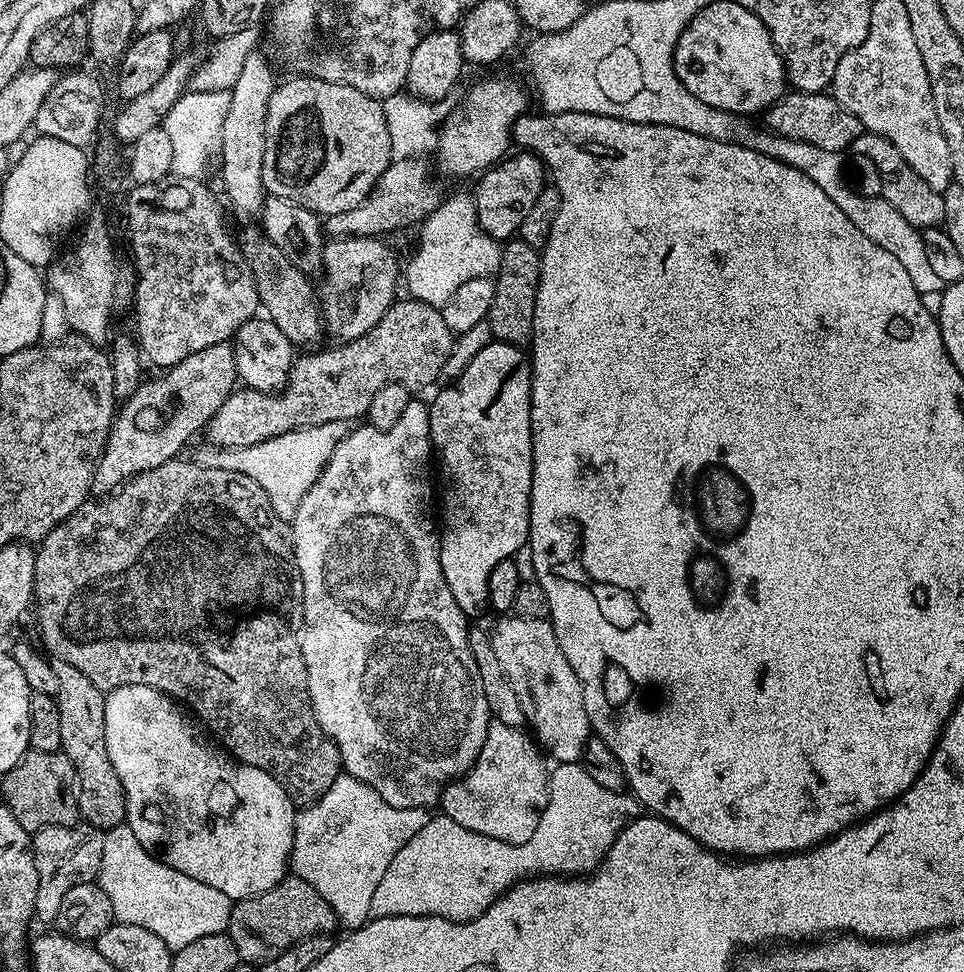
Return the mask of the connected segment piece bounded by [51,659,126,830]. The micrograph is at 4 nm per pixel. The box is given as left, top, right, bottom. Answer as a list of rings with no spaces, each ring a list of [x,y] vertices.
[[[58,659],[51,661],[54,674],[58,678],[58,690],[56,691],[56,705],[58,706],[58,714],[62,718],[62,742],[60,743],[61,749],[66,754],[66,758],[70,758],[70,762],[76,771],[76,801],[78,802],[78,810],[80,811],[80,820],[85,825],[107,830],[125,823],[126,820],[126,794],[122,790],[122,782],[118,778],[118,770],[114,770],[114,762],[110,762],[110,754],[106,750],[106,706],[104,705],[105,693],[98,690],[98,686],[94,686],[94,682],[90,682],[90,678],[86,678],[86,674],[82,674],[82,670],[77,670],[75,666],[70,666],[70,662],[62,662]]]

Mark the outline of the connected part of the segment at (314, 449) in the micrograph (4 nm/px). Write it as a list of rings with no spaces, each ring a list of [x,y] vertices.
[[[345,421],[326,422],[322,426],[300,428],[297,432],[272,436],[266,442],[258,442],[249,448],[204,446],[198,460],[207,468],[225,468],[254,478],[254,482],[258,482],[258,486],[266,490],[270,506],[276,511],[277,516],[285,522],[290,522],[298,510],[298,502],[302,502],[306,490],[314,486],[330,454],[345,434]]]

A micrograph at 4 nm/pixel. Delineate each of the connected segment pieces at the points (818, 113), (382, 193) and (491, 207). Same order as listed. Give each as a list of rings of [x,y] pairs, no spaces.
[[[785,91],[784,95],[767,109],[767,116],[766,124],[771,131],[786,138],[810,142],[810,146],[822,146],[822,150],[834,150],[839,153],[851,149],[862,131],[858,118],[854,118],[854,114],[850,114],[850,110],[843,108],[836,97],[827,91]]]
[[[418,158],[395,159],[379,176],[370,194],[358,206],[339,214],[328,216],[323,221],[329,237],[384,236],[404,225],[421,223],[442,201],[439,188],[432,182],[427,164]]]
[[[520,150],[515,154],[517,156],[505,155],[500,163],[492,165],[475,181],[474,199],[480,229],[497,242],[511,241],[519,233],[522,218],[526,218],[526,213],[534,207],[538,194],[542,194],[546,186],[543,160],[535,152],[527,150]]]

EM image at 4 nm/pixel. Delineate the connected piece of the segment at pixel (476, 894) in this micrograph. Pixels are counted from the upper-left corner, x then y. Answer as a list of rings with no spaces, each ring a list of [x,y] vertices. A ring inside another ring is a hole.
[[[557,763],[555,767],[556,769],[554,767],[551,769],[548,777],[548,801],[538,818],[538,826],[534,830],[534,834],[530,834],[530,838],[526,838],[526,842],[507,844],[498,838],[486,838],[486,834],[474,834],[474,830],[466,830],[466,826],[458,826],[458,822],[454,822],[450,817],[443,814],[436,814],[436,816],[433,815],[429,818],[426,826],[422,826],[422,830],[418,830],[418,834],[414,834],[414,838],[410,838],[410,842],[406,842],[406,846],[402,846],[402,850],[398,850],[398,854],[394,854],[390,867],[386,869],[386,874],[382,874],[382,882],[378,882],[378,887],[374,890],[374,899],[370,901],[371,919],[377,920],[387,916],[437,916],[443,920],[455,920],[457,922],[473,920],[481,916],[489,904],[499,900],[503,892],[507,892],[513,884],[520,883],[522,878],[560,878],[565,874],[587,874],[591,872],[603,859],[605,853],[608,852],[608,847],[610,847],[617,834],[623,830],[629,819],[641,815],[642,805],[631,794],[606,790],[606,786],[598,786],[598,782],[594,782],[594,778],[590,778],[590,774],[586,774],[583,763]]]

